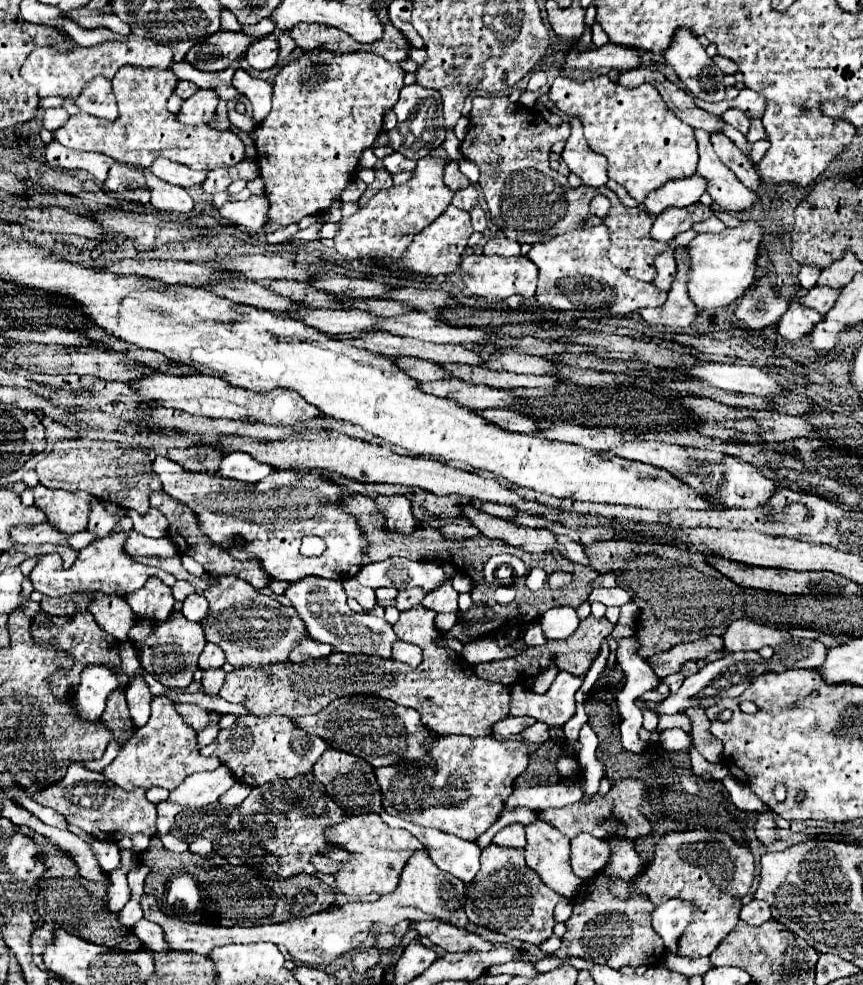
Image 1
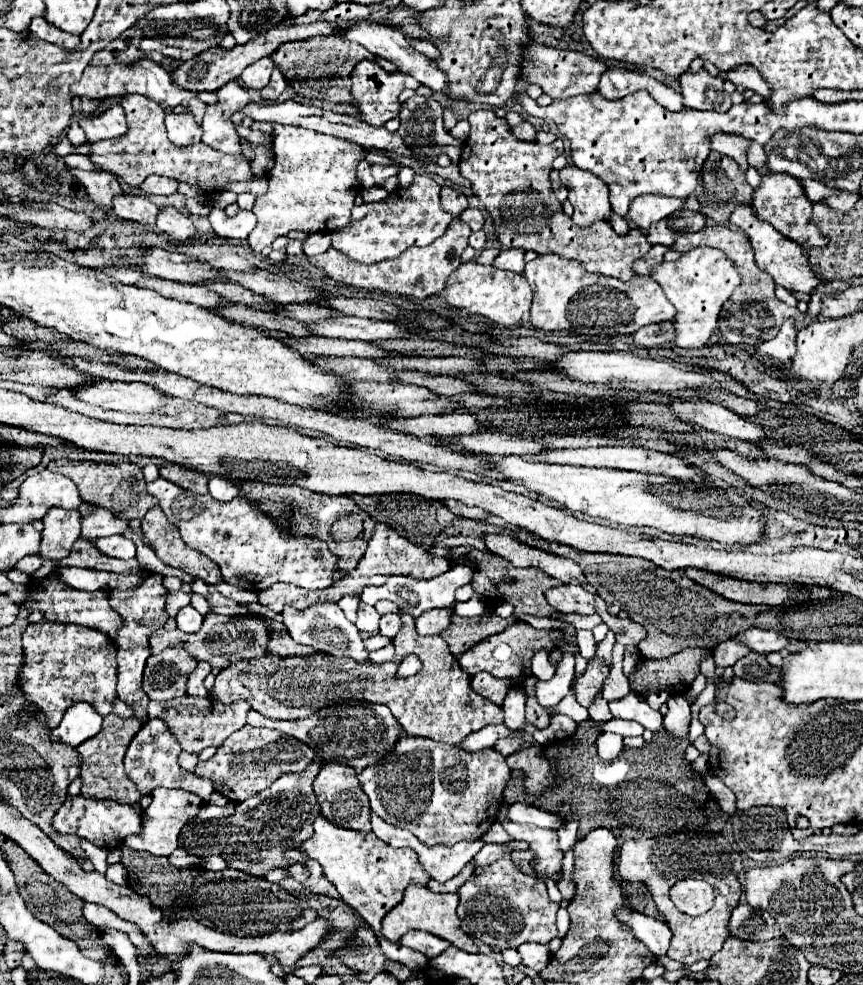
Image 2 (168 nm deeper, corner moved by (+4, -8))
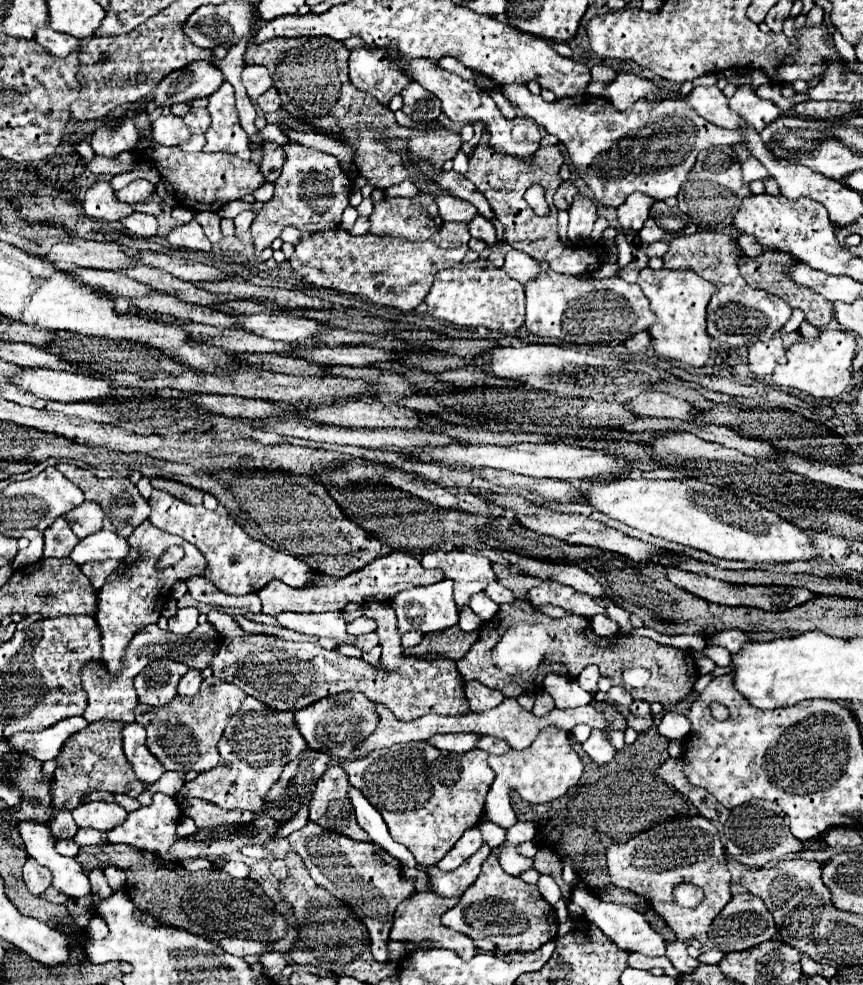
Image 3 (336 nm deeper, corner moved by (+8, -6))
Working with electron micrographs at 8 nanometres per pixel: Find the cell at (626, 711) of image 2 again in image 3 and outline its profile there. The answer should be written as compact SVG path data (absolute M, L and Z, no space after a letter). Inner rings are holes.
M614 686L610 692L598 692L598 696L602 698L602 700L598 700L598 702L604 702L606 698L612 698L614 702L618 702L618 704L622 704L622 706L630 706L632 704L632 696L630 696L630 692L626 690L626 688L620 688L620 686Z

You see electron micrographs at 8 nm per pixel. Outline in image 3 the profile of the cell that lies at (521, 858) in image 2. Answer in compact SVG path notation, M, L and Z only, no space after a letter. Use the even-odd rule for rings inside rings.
M540 846L538 854L534 856L534 870L538 870L540 874L550 874L554 878L554 882L560 886L562 890L562 898L568 902L570 896L572 896L572 886L568 886L564 880L562 880L562 862L560 858L556 856L554 850L546 848L546 846Z

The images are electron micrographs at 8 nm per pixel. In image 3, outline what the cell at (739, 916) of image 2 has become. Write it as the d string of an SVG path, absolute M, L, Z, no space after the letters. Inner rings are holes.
M750 892L734 894L730 904L718 912L716 920L712 920L712 928L708 930L708 942L704 944L704 950L712 950L712 948L718 948L722 952L748 950L754 948L756 944L770 940L774 934L776 934L776 926L764 902L758 896L752 896Z

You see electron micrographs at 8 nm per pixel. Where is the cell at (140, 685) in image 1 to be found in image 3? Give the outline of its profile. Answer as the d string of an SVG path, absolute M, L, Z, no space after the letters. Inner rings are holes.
M150 520L142 522L138 528L128 538L130 552L124 560L120 560L120 566L106 578L106 584L98 592L98 612L96 612L96 622L102 632L102 660L106 662L110 672L120 672L124 668L122 664L122 654L132 636L152 624L158 622L160 612L162 612L162 596L168 596L174 582L178 580L188 580L190 576L200 576L206 568L206 558L198 552L196 546L188 544L182 538L176 538L156 526L150 524ZM168 546L182 546L186 550L186 556L172 568L166 570L156 570L156 562L162 556L162 552Z

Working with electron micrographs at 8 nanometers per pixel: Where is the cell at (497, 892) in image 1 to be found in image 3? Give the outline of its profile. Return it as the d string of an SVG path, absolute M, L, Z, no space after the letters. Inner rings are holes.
M490 854L486 858L478 880L462 894L460 902L442 916L442 924L466 934L472 940L490 940L496 946L494 954L500 958L506 958L506 954L510 952L534 952L542 944L554 940L558 930L554 908L542 898L538 886L508 876L500 868L496 854Z

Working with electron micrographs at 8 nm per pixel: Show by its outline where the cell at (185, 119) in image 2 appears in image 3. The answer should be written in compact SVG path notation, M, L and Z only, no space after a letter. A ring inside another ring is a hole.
M166 114L166 116L160 116L152 124L152 138L158 144L178 146L178 144L182 144L184 140L190 138L190 130L186 128L186 124L184 124L184 120L180 116Z

